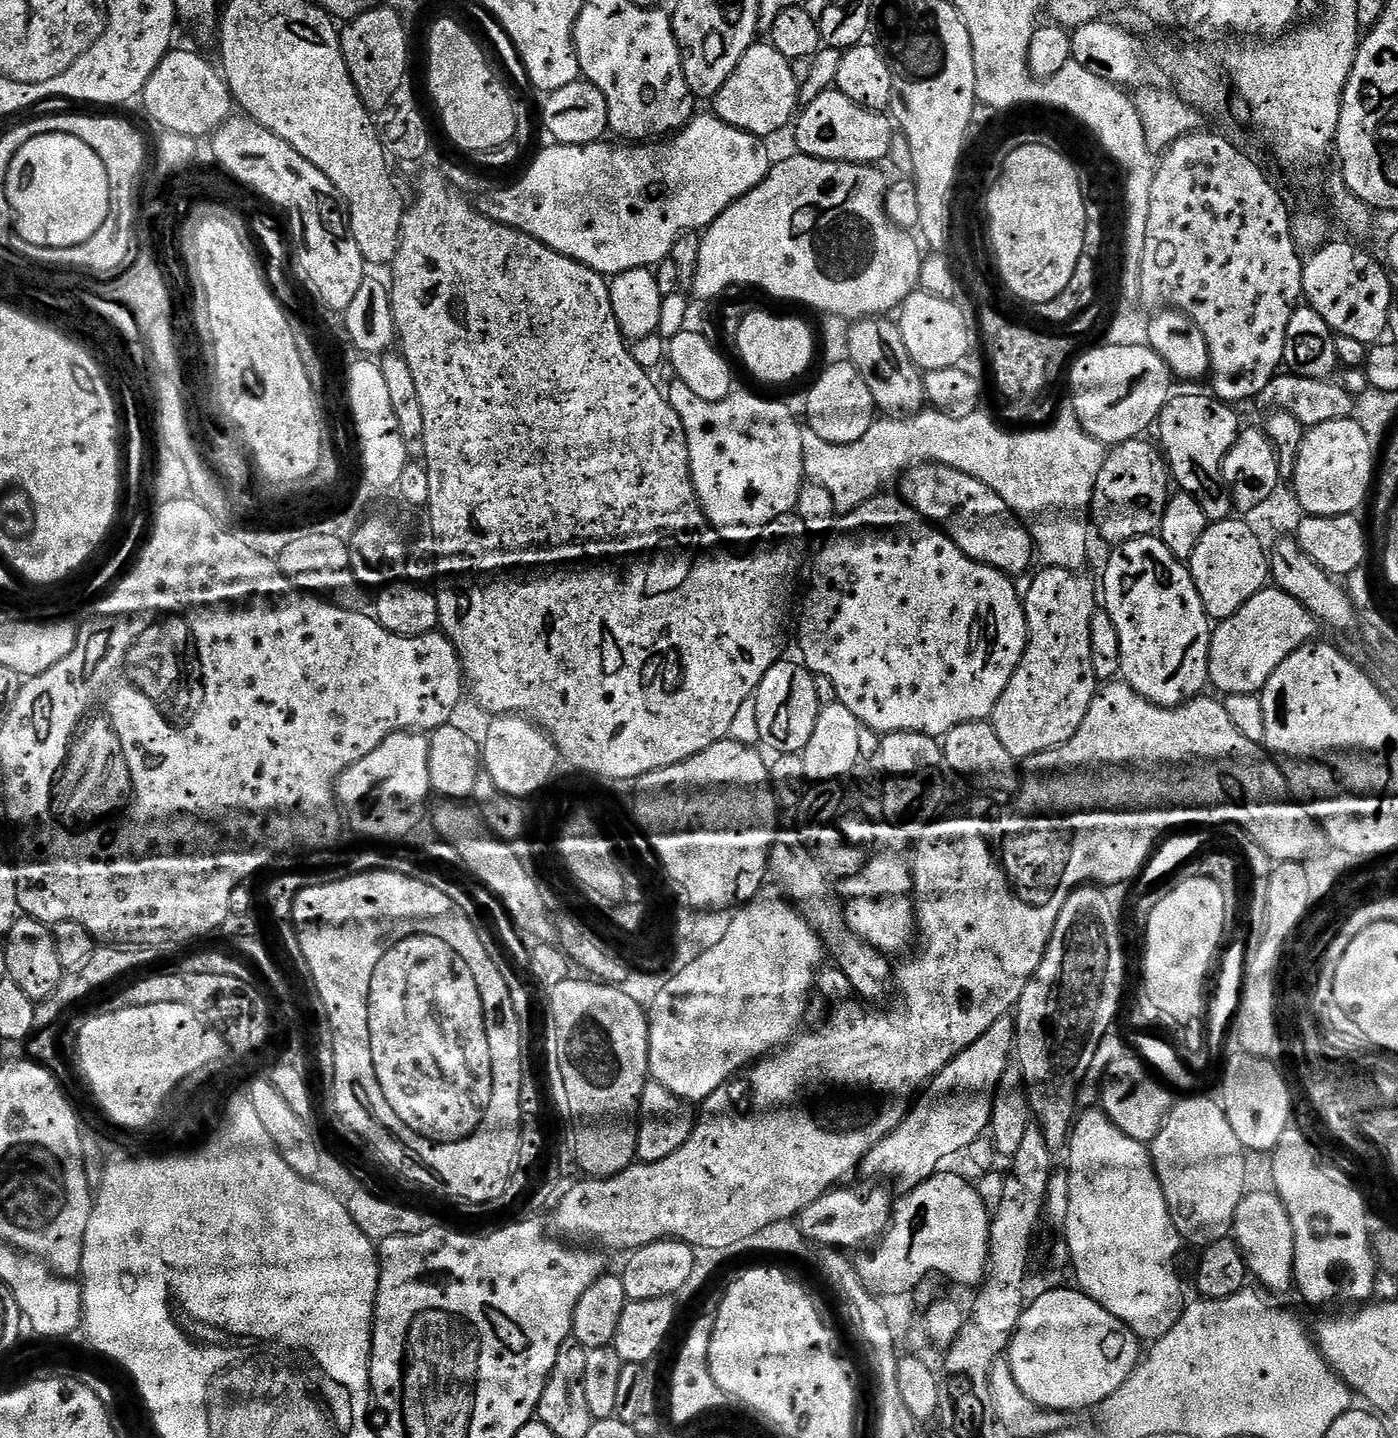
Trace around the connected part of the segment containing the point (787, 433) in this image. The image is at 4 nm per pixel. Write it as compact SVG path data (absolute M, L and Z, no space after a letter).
M673 379L671 383L666 388L666 395L678 418L682 418L682 426L686 430L692 481L700 507L721 541L751 545L760 539L774 518L796 511L798 494L806 483L801 421L796 421L795 414L780 400L767 400L752 392L733 390L726 398L706 402L706 398L698 398L698 394L680 380Z

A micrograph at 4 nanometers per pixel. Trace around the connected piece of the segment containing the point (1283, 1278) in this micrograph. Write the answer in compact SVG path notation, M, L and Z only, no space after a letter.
M1249 1191L1238 1206L1232 1227L1234 1239L1242 1250L1244 1260L1248 1263L1249 1273L1255 1279L1257 1276L1272 1292L1293 1291L1294 1230L1291 1228L1286 1206L1275 1191Z

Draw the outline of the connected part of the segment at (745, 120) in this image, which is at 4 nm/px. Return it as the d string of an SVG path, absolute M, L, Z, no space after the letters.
M757 42L746 50L746 54L742 54L742 62L738 62L734 74L726 78L726 86L722 86L711 101L711 111L719 120L738 130L767 138L793 123L801 103L801 83L794 74L791 60L778 54L771 42Z

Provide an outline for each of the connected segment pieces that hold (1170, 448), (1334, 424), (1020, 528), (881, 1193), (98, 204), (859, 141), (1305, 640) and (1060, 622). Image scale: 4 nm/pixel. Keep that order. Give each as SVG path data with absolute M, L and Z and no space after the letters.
M1173 395L1160 412L1159 447L1168 462L1173 481L1180 483L1181 493L1188 493L1201 504L1209 521L1227 520L1233 515L1232 493L1224 481L1224 459L1238 438L1242 421L1235 407L1208 396Z
M1354 418L1322 422L1307 429L1302 446L1298 450L1296 469L1290 481L1303 511L1309 516L1350 516L1359 513L1364 499L1366 499L1365 504L1369 499L1370 489L1374 484L1372 456L1374 449L1370 446L1366 431L1362 430L1362 426Z
M918 464L908 469L899 481L899 495L929 520L941 528L962 550L964 556L980 564L988 564L1005 574L1024 572L1034 560L1034 545L1025 521L982 483L977 476L966 474L945 464Z
M840 1186L831 1192L827 1192L822 1198L818 1198L814 1202L810 1202L810 1206L806 1206L800 1211L799 1216L795 1217L795 1223L797 1230L801 1232L805 1240L809 1245L815 1246L815 1244L824 1244L825 1249L837 1249L837 1250L849 1250L848 1248L860 1248L863 1244L871 1245L873 1242L879 1241L880 1237L883 1236L888 1224L892 1221L892 1210L894 1207L894 1196L891 1196L884 1188L844 1188L848 1186Z
M61 132L38 134L30 142L26 142L26 146L22 146L22 150L18 150L18 154L14 154L14 158L10 162L10 170L6 174L6 194L12 207L15 235L19 237L21 241L30 244L31 247L67 249L85 244L90 238L94 238L94 232L102 226L102 222L106 220L107 214L111 210L110 178L106 174L106 166L102 162L102 158L98 158L98 154L94 154L94 150L90 150L90 146L86 146L86 142L82 142L78 138L67 136Z
M829 90L814 98L814 102L803 105L794 130L798 134L798 146L805 156L876 166L881 163L879 160L887 161L892 151L894 131L886 117L884 112L871 112L858 102L846 98L846 94L839 90Z
M1266 586L1242 610L1238 610L1230 618L1219 621L1213 627L1212 641L1210 642L1210 666L1208 667L1208 678L1211 687L1217 688L1220 694L1233 696L1234 694L1261 693L1274 670L1294 654L1303 644L1311 644L1317 639L1316 628L1318 621L1316 617L1302 606L1302 602L1295 600L1290 594L1286 594L1282 589L1275 586Z
M1047 566L1041 569L1033 578L1028 593L1025 591L1022 596L1024 613L1028 619L1028 645L1024 657L1014 670L1006 690L1002 690L1002 698L998 698L990 717L1002 746L1006 746L1006 750L1010 750L1010 754L1020 762L1074 738L1098 691L1094 662L1090 662L1090 622L1098 610L1097 581L1095 584L1090 577L1080 576L1084 574L1079 571Z

